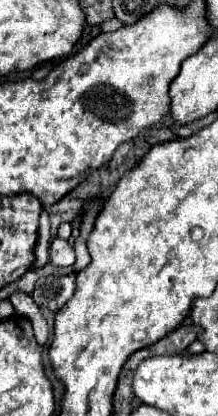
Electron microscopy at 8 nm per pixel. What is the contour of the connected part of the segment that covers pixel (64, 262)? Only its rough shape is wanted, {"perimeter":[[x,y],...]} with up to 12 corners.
{"perimeter":[[54,238],[50,244],[50,264],[72,266],[74,248]]}

